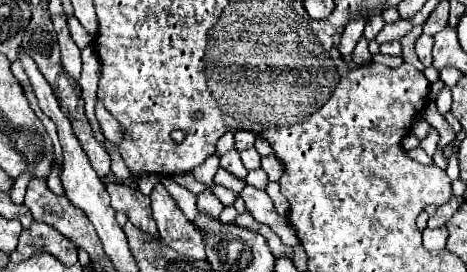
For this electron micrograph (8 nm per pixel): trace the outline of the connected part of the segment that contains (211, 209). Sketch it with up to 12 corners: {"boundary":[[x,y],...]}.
{"boundary":[[212,191],[198,195],[198,209],[218,217],[224,205]]}

